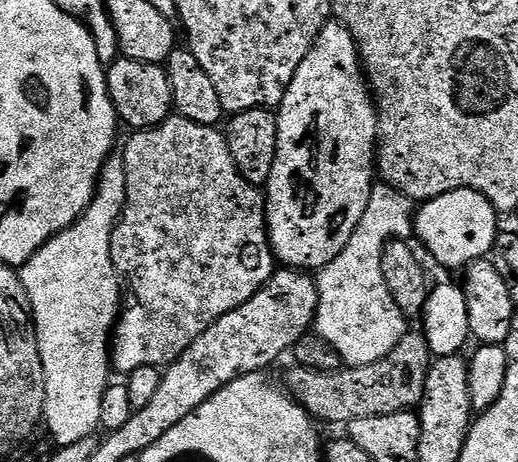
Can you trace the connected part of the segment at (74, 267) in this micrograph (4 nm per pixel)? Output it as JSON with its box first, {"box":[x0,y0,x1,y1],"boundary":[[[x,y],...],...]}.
{"box":[18,154,126,445],"boundary":[[[113,154],[104,163],[90,206],[66,230],[47,240],[18,271],[28,295],[36,329],[38,354],[44,371],[44,418],[57,445],[73,444],[100,428],[100,400],[110,383],[110,333],[118,319],[116,299],[122,296],[122,280],[112,261],[112,232],[124,213],[126,170],[123,155]]]}

